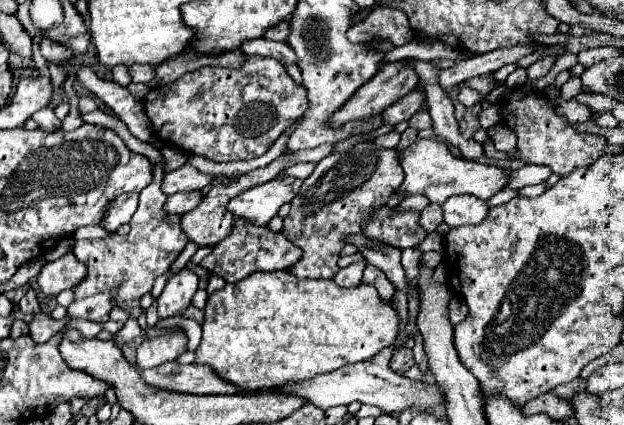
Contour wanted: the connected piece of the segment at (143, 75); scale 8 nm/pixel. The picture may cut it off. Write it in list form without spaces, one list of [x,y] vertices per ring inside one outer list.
[[[133,64],[133,66],[129,66],[129,76],[133,78],[133,82],[151,82],[151,78],[155,76],[155,66]]]

